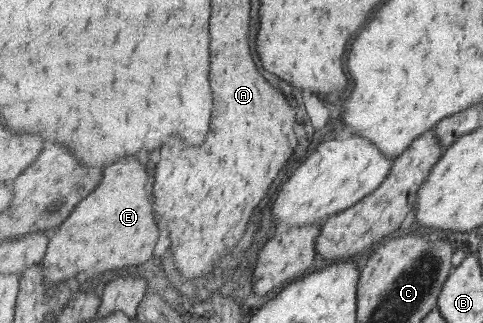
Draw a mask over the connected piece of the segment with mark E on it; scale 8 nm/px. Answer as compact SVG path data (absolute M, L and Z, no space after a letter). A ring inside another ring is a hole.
M139 157L119 159L115 165L105 169L105 179L97 191L77 205L77 211L57 227L53 234L55 237L51 238L42 262L49 295L54 295L51 289L58 283L75 277L77 273L85 273L87 278L93 279L101 272L149 262L155 253L159 227L147 185L149 171Z

